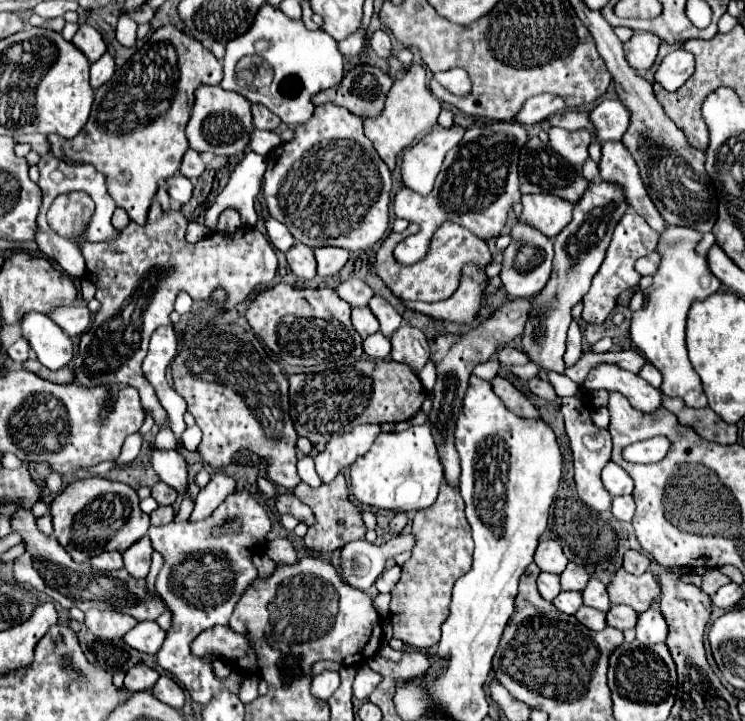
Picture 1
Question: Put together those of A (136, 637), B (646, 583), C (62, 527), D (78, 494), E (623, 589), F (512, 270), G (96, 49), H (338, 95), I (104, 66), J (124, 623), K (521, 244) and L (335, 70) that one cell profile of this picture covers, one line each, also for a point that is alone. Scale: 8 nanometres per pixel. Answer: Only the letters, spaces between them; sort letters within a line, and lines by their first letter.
A
B E
C D
F K
G
H
I
J
L

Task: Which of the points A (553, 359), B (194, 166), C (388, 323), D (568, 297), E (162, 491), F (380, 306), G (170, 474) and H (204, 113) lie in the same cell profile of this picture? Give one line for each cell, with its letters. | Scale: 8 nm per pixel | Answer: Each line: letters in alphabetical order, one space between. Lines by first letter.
A D
B
C F
E
G
H

